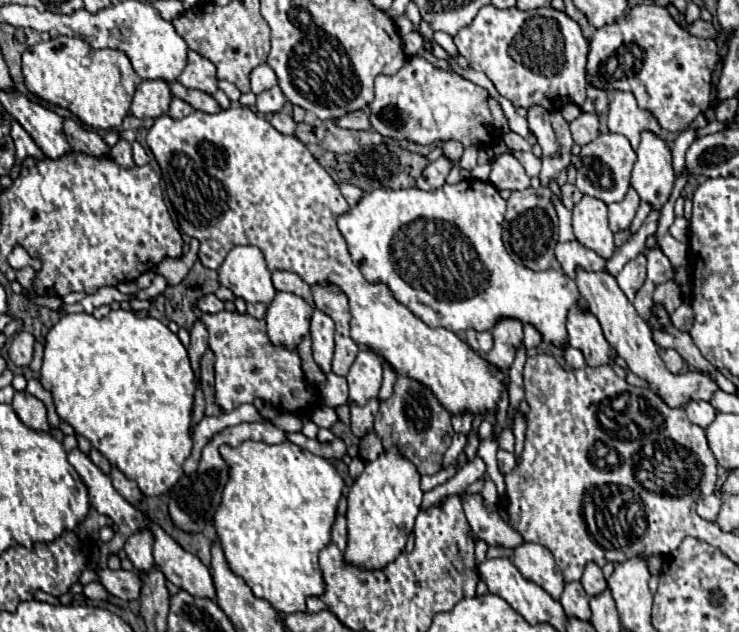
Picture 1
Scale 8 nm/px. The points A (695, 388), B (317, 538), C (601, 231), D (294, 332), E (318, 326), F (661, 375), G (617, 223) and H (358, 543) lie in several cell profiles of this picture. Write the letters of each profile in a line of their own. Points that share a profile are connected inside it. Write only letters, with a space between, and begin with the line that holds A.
A F
B
C
D
E
G
H

